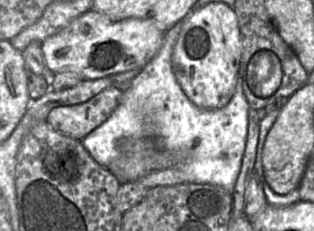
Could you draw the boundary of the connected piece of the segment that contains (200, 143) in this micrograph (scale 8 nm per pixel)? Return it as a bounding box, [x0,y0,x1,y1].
[81,16,249,193]

